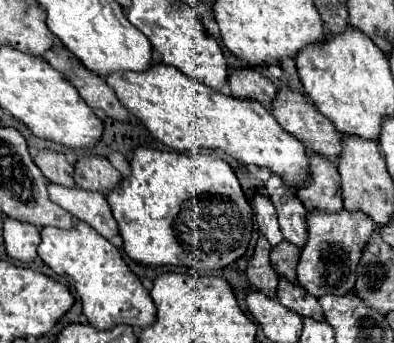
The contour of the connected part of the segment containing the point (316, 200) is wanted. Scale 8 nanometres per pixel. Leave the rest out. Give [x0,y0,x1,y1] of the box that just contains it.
[297,154,343,212]

